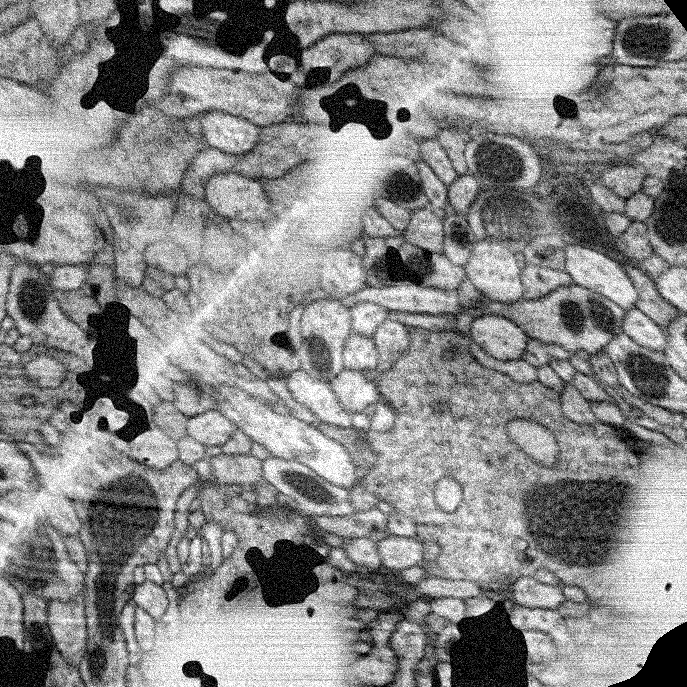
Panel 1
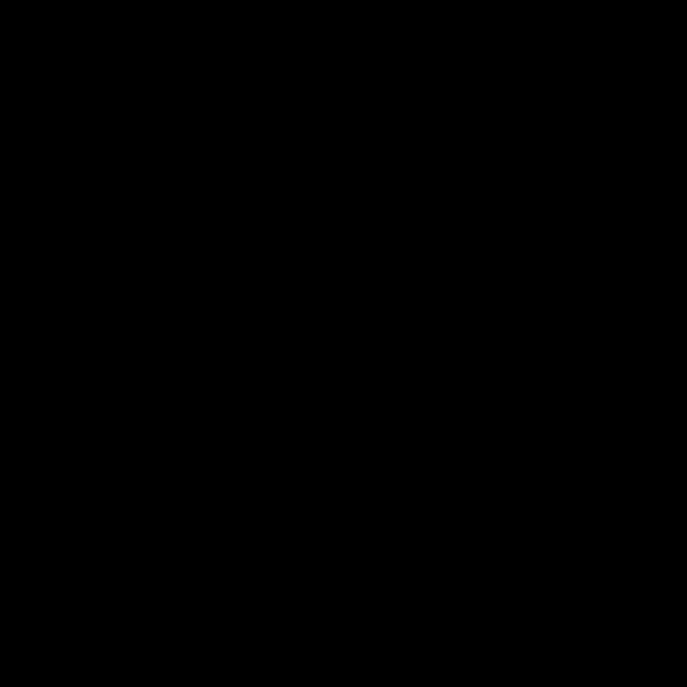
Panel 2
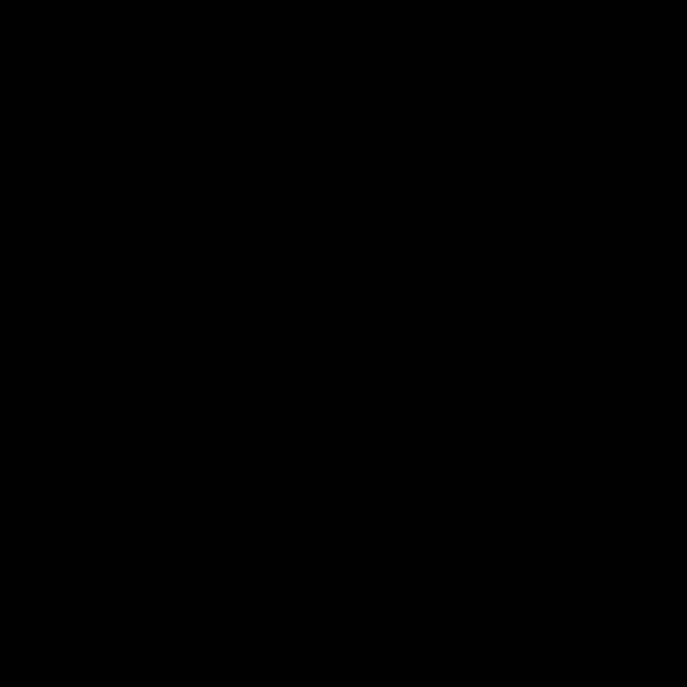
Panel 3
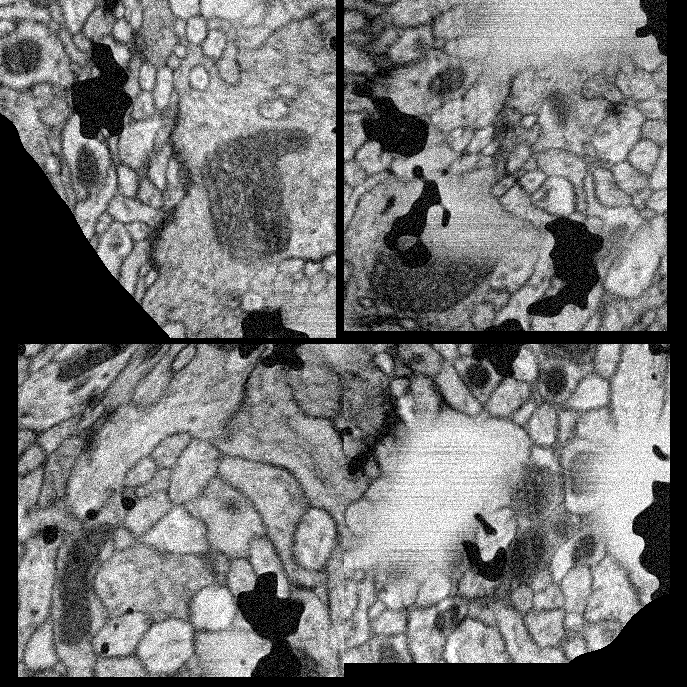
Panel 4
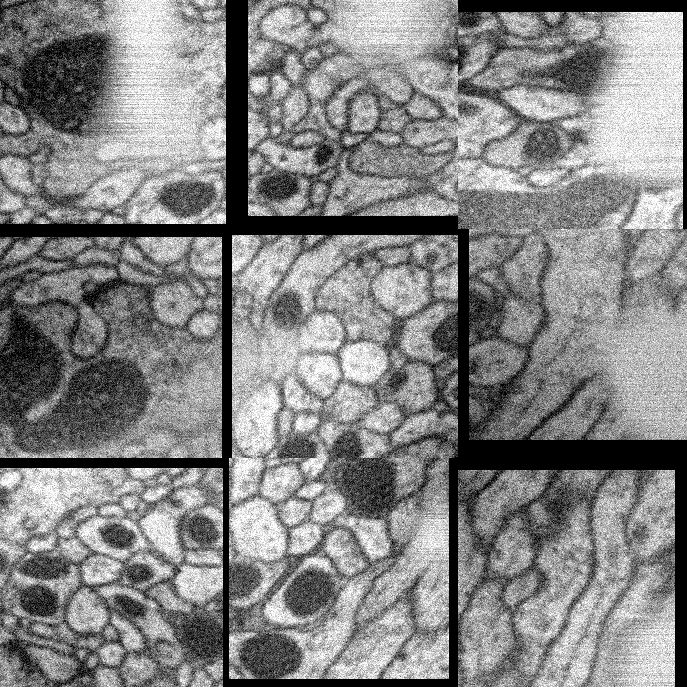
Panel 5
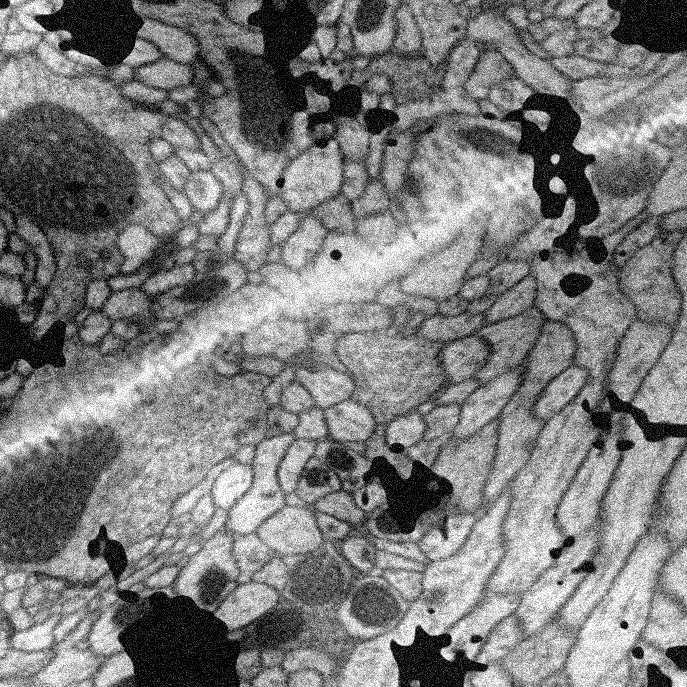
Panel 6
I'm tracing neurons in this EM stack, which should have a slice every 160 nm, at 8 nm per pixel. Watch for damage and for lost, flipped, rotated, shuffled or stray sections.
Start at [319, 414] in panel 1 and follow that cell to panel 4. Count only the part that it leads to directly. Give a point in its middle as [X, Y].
[40, 654]

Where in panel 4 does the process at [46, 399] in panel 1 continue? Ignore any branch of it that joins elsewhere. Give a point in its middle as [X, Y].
[603, 85]

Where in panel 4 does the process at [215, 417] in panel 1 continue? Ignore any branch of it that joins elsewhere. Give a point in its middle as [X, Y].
[643, 157]

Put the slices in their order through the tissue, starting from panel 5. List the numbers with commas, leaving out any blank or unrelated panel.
5, 4, 6, 1

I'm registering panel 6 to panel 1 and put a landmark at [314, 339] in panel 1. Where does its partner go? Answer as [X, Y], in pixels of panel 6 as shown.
[321, 369]

